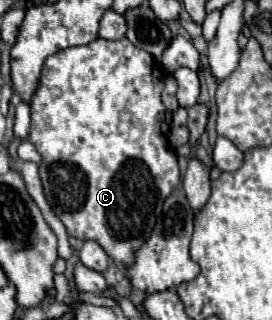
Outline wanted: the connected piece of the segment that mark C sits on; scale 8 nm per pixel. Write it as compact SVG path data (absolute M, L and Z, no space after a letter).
M97 38L85 46L65 48L49 56L31 98L29 140L41 154L39 176L51 210L65 224L69 236L95 240L125 268L135 262L135 252L153 232L159 208L163 208L165 198L179 184L177 154L169 148L163 130L163 76L165 72L157 60L149 52L133 46L127 38L113 42Z

